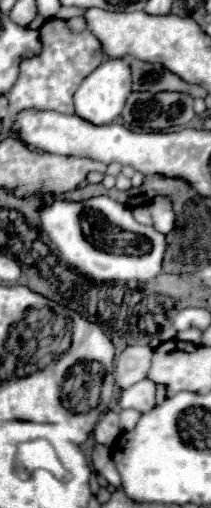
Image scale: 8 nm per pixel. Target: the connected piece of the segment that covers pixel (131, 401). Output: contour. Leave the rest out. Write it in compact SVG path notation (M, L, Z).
M150 379L138 381L136 385L128 387L122 391L120 397L120 407L122 409L136 409L140 413L146 413L156 407L156 383Z

